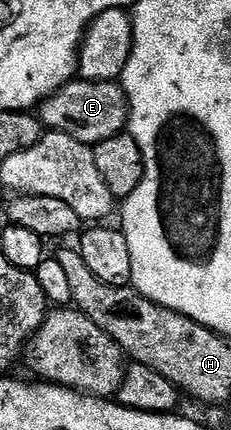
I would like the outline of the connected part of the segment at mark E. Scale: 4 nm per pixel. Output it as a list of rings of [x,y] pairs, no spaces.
[[[75,78],[42,101],[36,115],[47,129],[63,132],[78,142],[96,146],[108,138],[123,135],[130,118],[130,106],[121,83]]]

